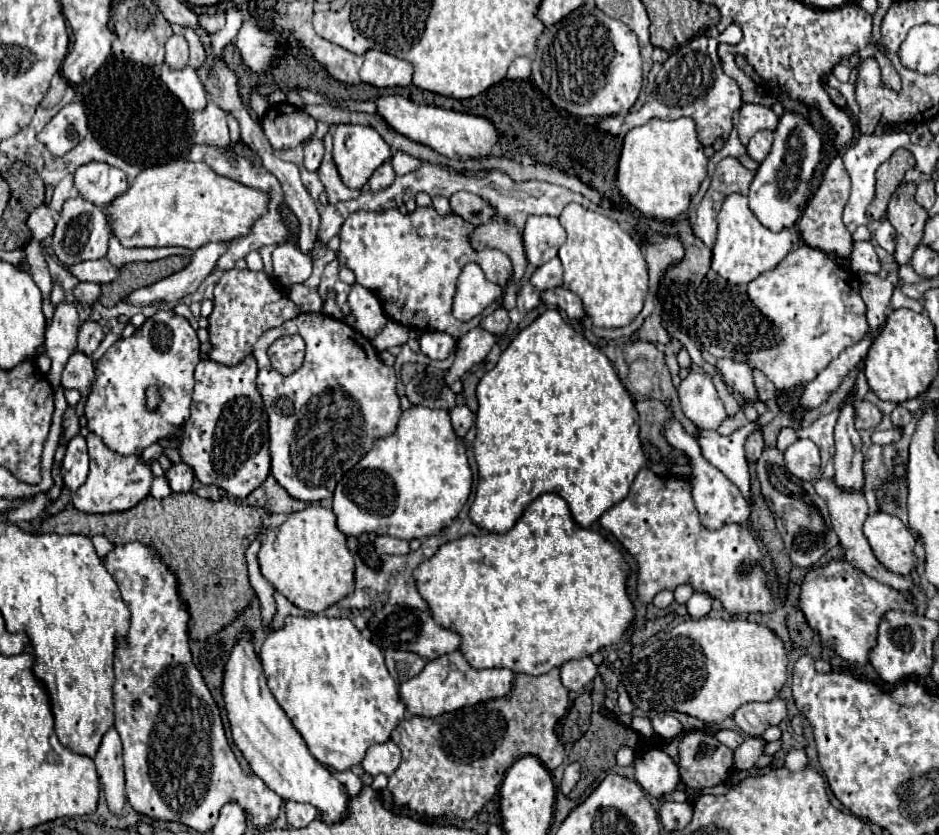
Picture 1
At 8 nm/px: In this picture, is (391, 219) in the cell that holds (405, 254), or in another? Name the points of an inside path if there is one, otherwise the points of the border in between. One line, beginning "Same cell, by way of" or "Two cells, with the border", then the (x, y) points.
Same cell, by way of (396, 240), (399, 225)

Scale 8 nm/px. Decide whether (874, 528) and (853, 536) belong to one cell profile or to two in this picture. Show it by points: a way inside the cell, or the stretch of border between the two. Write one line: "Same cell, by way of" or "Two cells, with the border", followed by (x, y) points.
Two cells, with the border (868, 515), (863, 525), (863, 533), (867, 541), (869, 541), (877, 561), (885, 569), (891, 570), (897, 575), (909, 577)

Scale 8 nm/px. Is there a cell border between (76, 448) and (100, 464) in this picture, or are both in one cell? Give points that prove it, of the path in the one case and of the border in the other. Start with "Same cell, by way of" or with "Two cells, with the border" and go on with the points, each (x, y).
Two cells, with the border (73, 492), (83, 485), (89, 474), (90, 459), (86, 438)

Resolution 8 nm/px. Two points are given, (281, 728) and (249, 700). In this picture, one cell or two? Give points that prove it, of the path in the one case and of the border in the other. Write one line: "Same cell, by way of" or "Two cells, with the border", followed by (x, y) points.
Same cell, by way of (265, 715)

